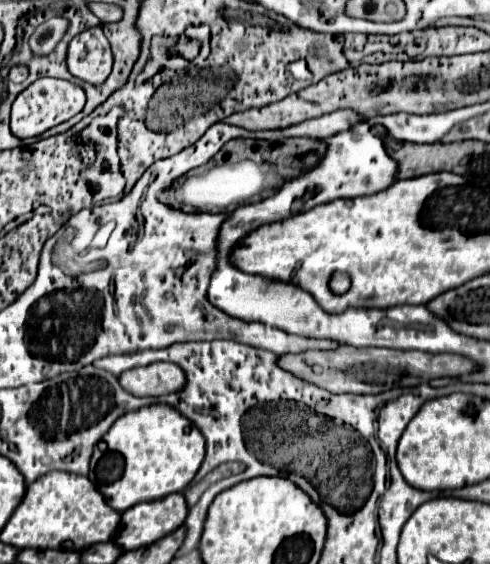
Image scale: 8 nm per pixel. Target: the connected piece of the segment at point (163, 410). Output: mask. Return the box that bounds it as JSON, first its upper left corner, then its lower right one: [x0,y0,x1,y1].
[93,404,205,512]

